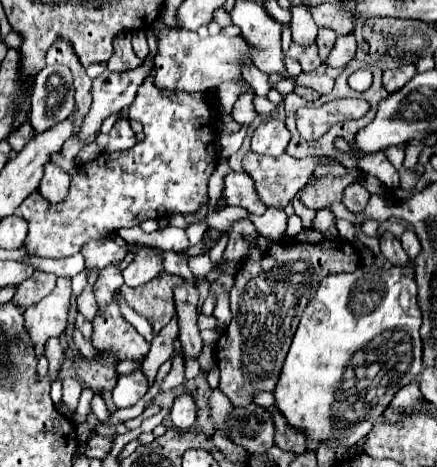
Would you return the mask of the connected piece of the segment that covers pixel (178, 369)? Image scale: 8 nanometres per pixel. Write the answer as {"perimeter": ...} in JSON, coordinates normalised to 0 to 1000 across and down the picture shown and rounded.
{"perimeter":[[[403,722],[398,726],[398,760],[394,760],[394,790],[371,816],[371,837],[389,837],[398,829],[412,829],[421,820],[421,764],[416,764],[416,734]]]}

